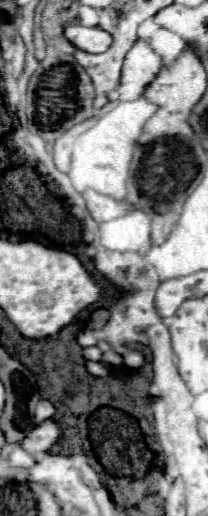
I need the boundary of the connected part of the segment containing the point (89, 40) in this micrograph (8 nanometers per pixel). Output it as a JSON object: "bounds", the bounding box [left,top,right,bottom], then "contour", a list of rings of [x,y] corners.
{"bounds":[65,24,113,54],"contour":[[[81,24],[67,26],[65,36],[75,48],[79,48],[83,52],[93,52],[93,54],[105,52],[113,42],[111,34],[105,32],[103,28],[87,28]]]}

